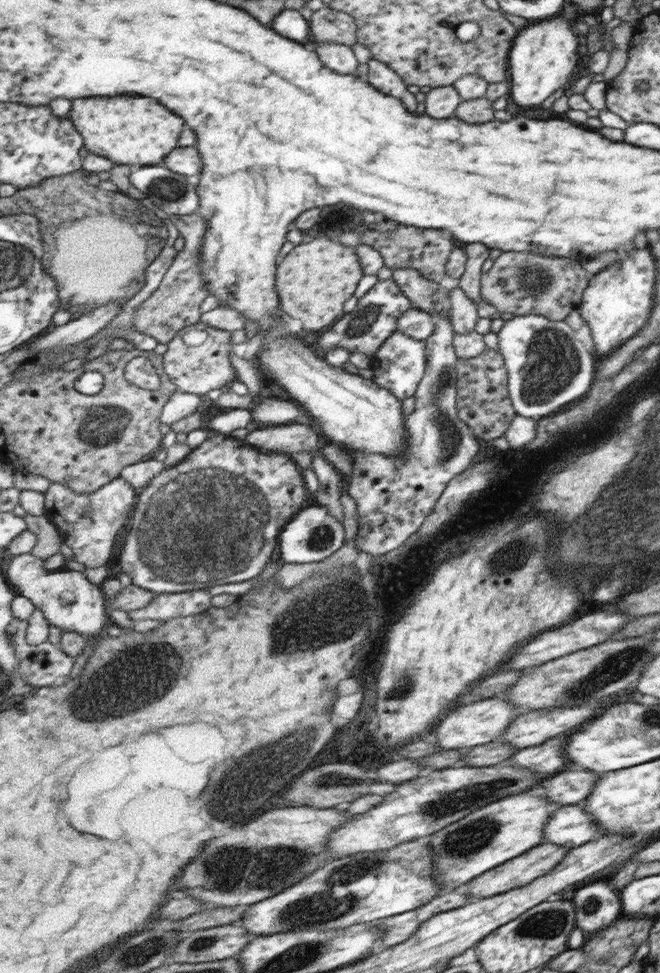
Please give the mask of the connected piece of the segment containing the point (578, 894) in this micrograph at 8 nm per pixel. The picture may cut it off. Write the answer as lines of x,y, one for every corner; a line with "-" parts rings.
607,879
575,887
571,902
575,908
579,908
579,912
575,910
576,918
579,918
577,928
585,936
607,930
623,915
621,897
615,890
611,890

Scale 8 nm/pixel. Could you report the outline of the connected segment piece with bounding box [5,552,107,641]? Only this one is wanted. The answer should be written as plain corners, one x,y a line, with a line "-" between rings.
27,553
21,556
9,556
6,559
5,575
11,584
28,597
44,612
51,625
65,632
79,632
88,639
97,640
96,635
105,630
107,607
98,584
89,582
83,571
46,570
43,559

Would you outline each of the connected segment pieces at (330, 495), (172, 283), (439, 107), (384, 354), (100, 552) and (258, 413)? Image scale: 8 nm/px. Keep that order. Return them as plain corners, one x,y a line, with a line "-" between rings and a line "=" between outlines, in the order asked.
319,453
313,457
312,468
320,483
320,489
316,492
317,505
327,506
329,515
342,523
346,515
341,504
341,475
=
172,214
171,220
177,225
181,236
186,240
186,246
176,257
162,280
161,286
143,301
135,314
135,329
157,339
161,344
170,343
177,336
179,330
185,326
193,326
201,320
201,304
209,296
207,281
203,279
203,259
205,234
209,230
209,223
199,214
=
454,85
433,88
425,93
424,114
437,119
451,118
462,102
462,97
454,89
=
394,331
379,346
378,352
372,359
371,372
372,381
389,390
395,398
403,400
414,396
421,384
422,377
425,376
426,366
426,342
423,339
414,339
401,331
=
119,477
92,494
78,494
78,492
59,483
54,483
45,494
46,513
58,524
58,528
64,535
64,542
73,549
75,560
83,563
85,568
105,566
113,558
113,550
117,548
117,540
121,536
121,530
125,528
129,516
132,516
131,512
136,510
137,494
135,494
135,488
125,479
=
261,398
256,402
256,407
252,411
255,421
268,425
287,425
299,418
299,422
313,420
311,413
307,413
297,402
285,402
285,400
275,400
275,398

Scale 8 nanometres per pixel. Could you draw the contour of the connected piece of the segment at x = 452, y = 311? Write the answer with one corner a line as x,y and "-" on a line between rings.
459,287
449,290
449,320
453,332
467,334
473,331
477,319
476,305
463,294
463,290

